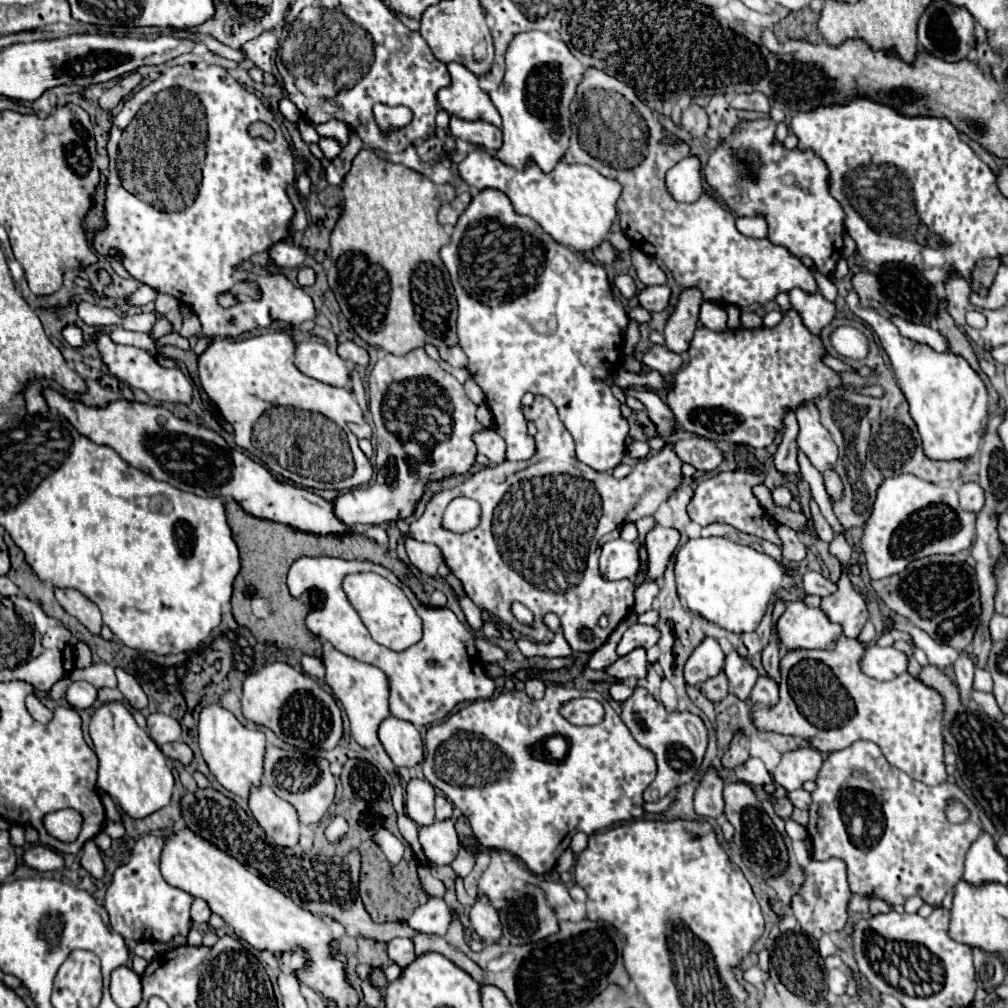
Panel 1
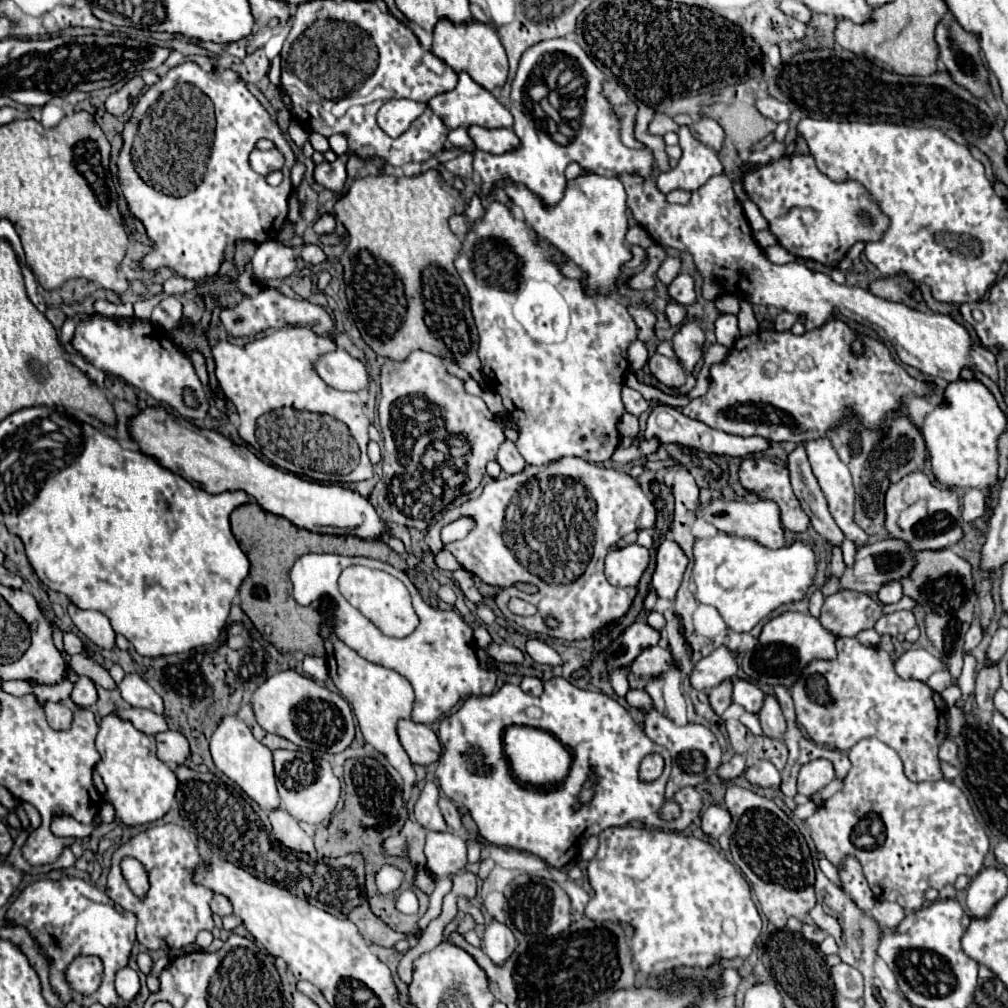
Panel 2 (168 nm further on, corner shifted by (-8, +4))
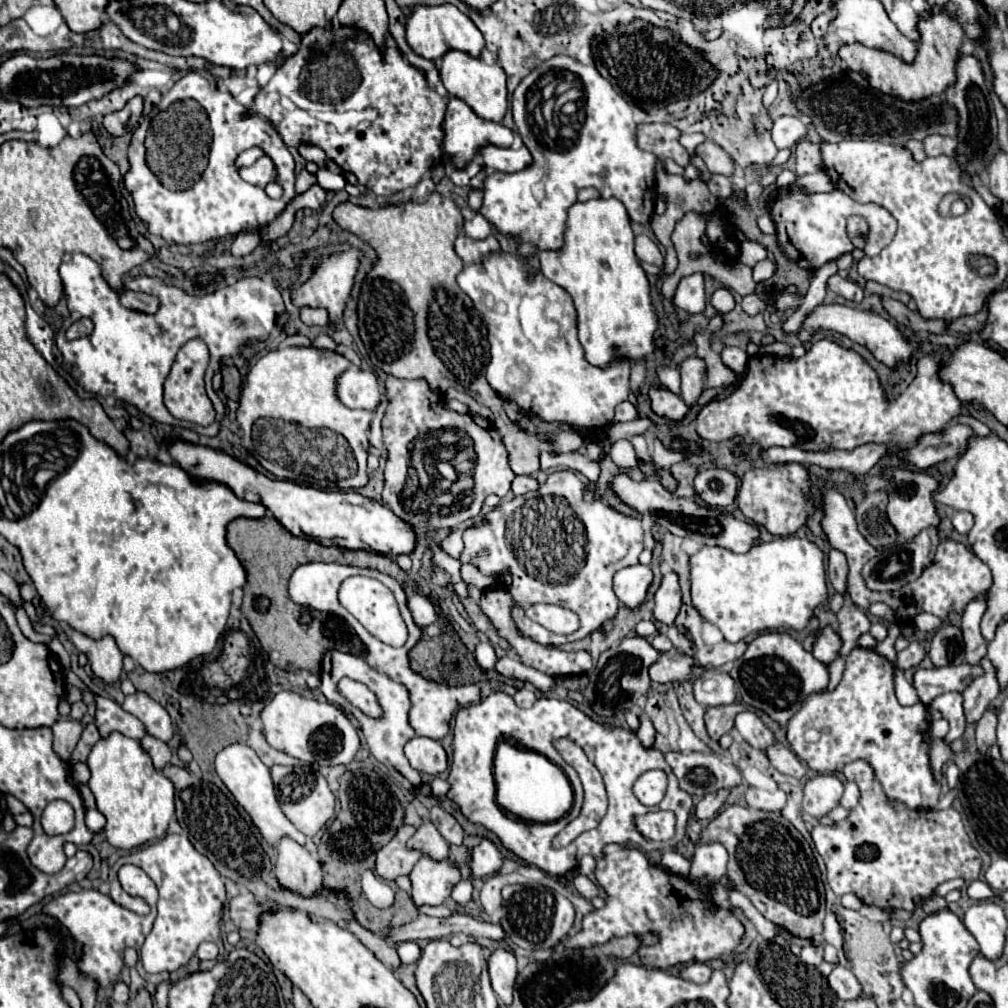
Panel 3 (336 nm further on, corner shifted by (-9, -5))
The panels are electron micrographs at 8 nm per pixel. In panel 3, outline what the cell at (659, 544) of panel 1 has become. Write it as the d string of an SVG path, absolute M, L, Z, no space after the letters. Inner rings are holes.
M675 571L665 573L657 593L655 593L655 619L659 619L665 625L671 625L679 613L681 607L681 589L679 589L679 577Z

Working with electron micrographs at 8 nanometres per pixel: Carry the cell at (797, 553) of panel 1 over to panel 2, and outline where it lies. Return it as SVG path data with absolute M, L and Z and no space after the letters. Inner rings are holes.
M712 500L708 506L700 508L698 512L708 524L716 526L718 532L724 532L730 536L740 536L740 538L750 538L766 548L782 548L782 544L786 544L784 534L782 534L784 528L778 520L778 506L774 502L768 502L768 500L758 500L758 502Z

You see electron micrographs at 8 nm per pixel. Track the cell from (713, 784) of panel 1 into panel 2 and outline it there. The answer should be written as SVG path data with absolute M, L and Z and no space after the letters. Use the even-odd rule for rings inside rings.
M710 806L702 814L702 832L710 840L718 840L730 826L730 814L726 812L724 806Z

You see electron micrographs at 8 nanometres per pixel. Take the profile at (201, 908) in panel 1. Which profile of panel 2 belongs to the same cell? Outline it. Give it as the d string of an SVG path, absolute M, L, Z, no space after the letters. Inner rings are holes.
M216 894L214 900L212 900L212 912L218 914L218 916L228 916L228 914L232 914L232 904L230 904L230 900L228 900L226 896L222 896L222 894Z

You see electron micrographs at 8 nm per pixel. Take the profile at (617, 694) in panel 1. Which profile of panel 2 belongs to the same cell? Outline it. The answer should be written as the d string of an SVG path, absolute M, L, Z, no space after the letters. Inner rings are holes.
M630 690L630 692L626 694L626 702L628 702L630 706L642 710L642 712L652 710L652 698L650 698L644 690Z

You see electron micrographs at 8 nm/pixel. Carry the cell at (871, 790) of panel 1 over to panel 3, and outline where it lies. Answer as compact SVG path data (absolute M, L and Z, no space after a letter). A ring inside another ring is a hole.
M851 761L843 767L843 775L853 779L859 785L861 799L857 807L849 809L847 819L835 821L833 825L815 825L811 829L813 843L827 865L827 879L831 889L837 895L855 893L865 905L875 905L885 911L905 909L915 911L927 897L937 893L937 887L949 879L961 877L967 883L975 881L981 873L983 859L979 851L971 845L969 835L965 831L963 819L957 809L949 807L943 811L937 809L907 809L907 805L899 805L891 801L879 781L875 781L875 771L867 761Z

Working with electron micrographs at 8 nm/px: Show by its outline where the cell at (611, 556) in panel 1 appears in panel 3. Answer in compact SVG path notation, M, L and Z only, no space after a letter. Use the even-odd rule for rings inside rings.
M641 563L629 565L615 573L613 591L623 605L637 609L643 603L651 581L653 581L653 573L649 565L641 565Z

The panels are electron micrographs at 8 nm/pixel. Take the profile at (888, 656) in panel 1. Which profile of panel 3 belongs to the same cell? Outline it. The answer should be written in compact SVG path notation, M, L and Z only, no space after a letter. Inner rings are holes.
M947 665L947 667L931 667L923 669L919 667L913 675L913 687L919 695L919 699L929 705L937 695L947 693L947 691L965 691L965 687L981 675L979 665Z

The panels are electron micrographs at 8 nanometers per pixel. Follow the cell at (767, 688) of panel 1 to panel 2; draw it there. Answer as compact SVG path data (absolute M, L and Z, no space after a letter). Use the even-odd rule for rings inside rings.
M766 696L762 712L760 712L760 724L762 724L762 734L774 740L784 740L786 734L786 720L782 716L782 710L778 706L778 700L774 696Z

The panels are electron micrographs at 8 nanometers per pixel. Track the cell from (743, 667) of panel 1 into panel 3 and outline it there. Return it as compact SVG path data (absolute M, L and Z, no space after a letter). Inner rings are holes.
M741 711L741 713L737 713L737 717L735 717L735 729L741 733L741 737L749 745L753 745L753 747L757 747L761 751L765 751L765 747L775 741L771 729L753 711Z

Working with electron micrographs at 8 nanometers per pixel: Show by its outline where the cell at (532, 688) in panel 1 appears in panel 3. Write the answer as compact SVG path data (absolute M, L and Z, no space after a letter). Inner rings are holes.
M523 687L523 689L519 689L517 693L515 693L515 703L519 705L519 707L531 707L535 701L537 701L537 695L535 695L535 691L531 689L531 687Z

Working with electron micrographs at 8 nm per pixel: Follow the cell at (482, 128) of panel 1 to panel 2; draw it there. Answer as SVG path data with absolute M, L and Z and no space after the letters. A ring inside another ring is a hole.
M470 126L468 134L474 140L478 150L490 152L490 154L512 152L512 150L516 150L520 146L518 136L514 136L514 132L508 130L508 128L488 130L488 128L480 128L480 126Z

